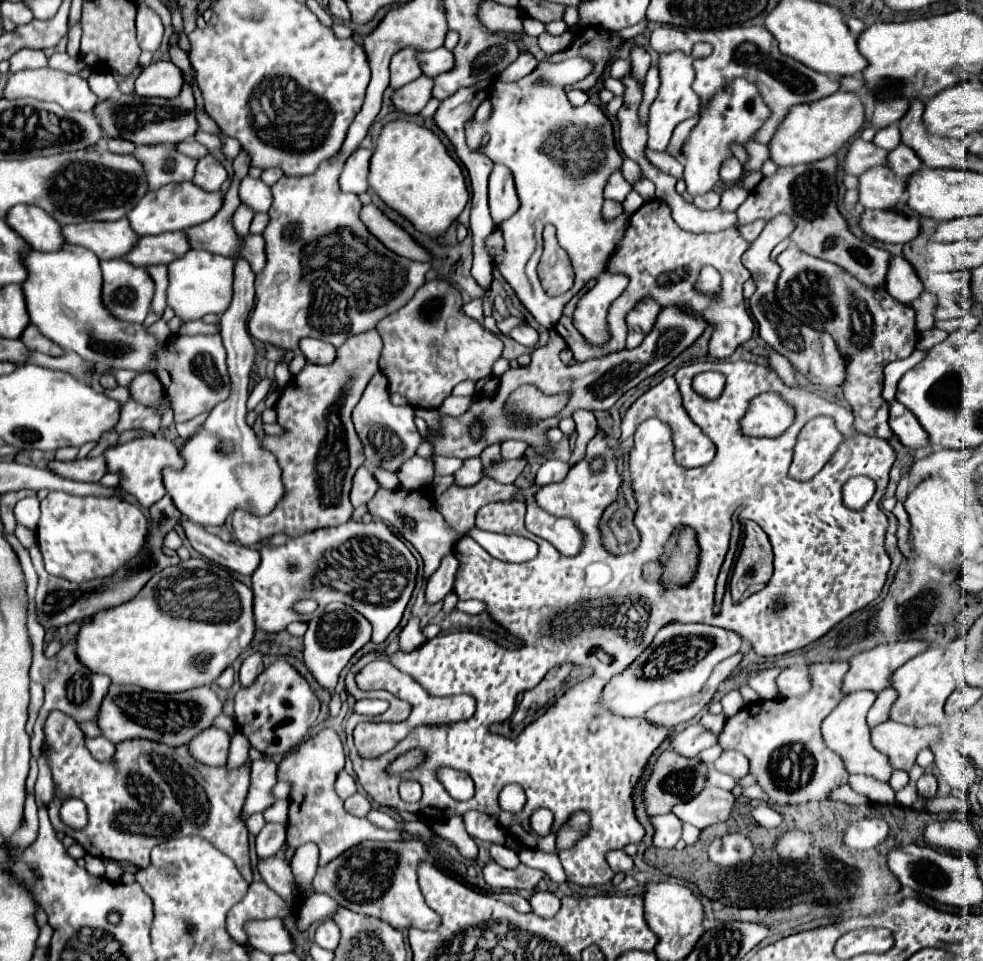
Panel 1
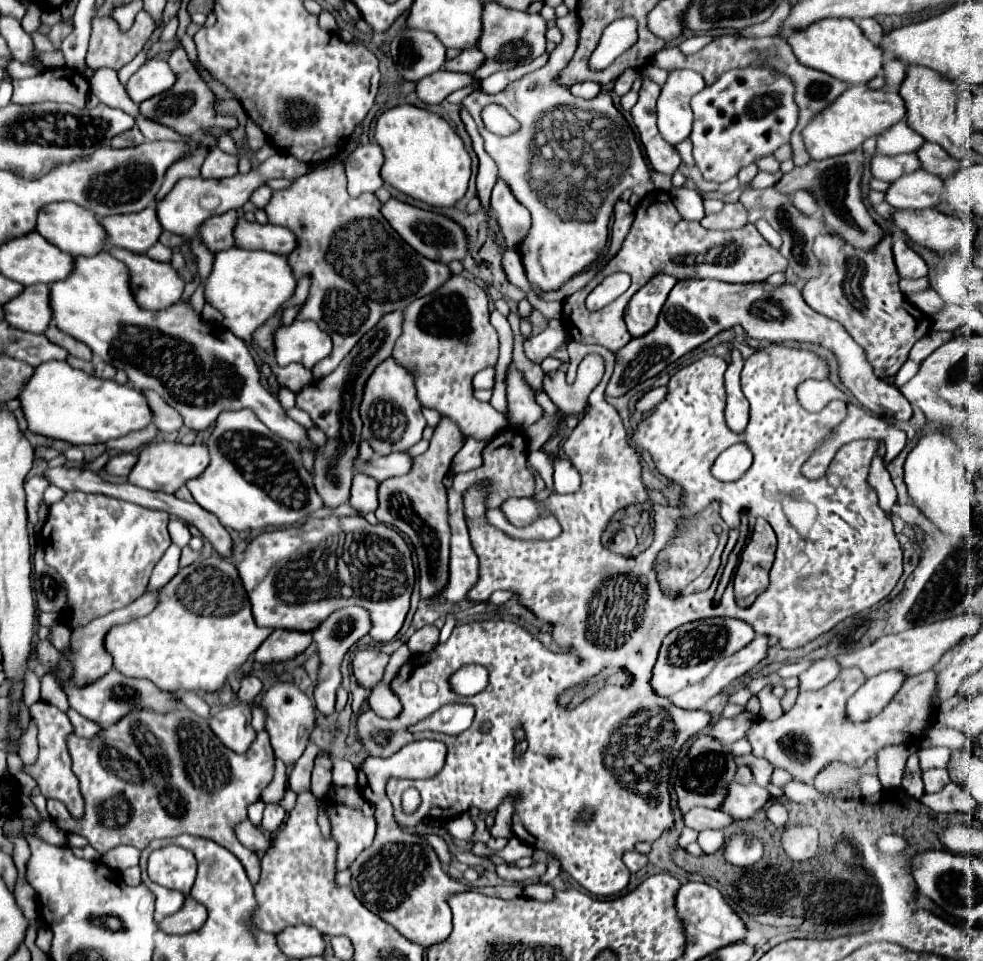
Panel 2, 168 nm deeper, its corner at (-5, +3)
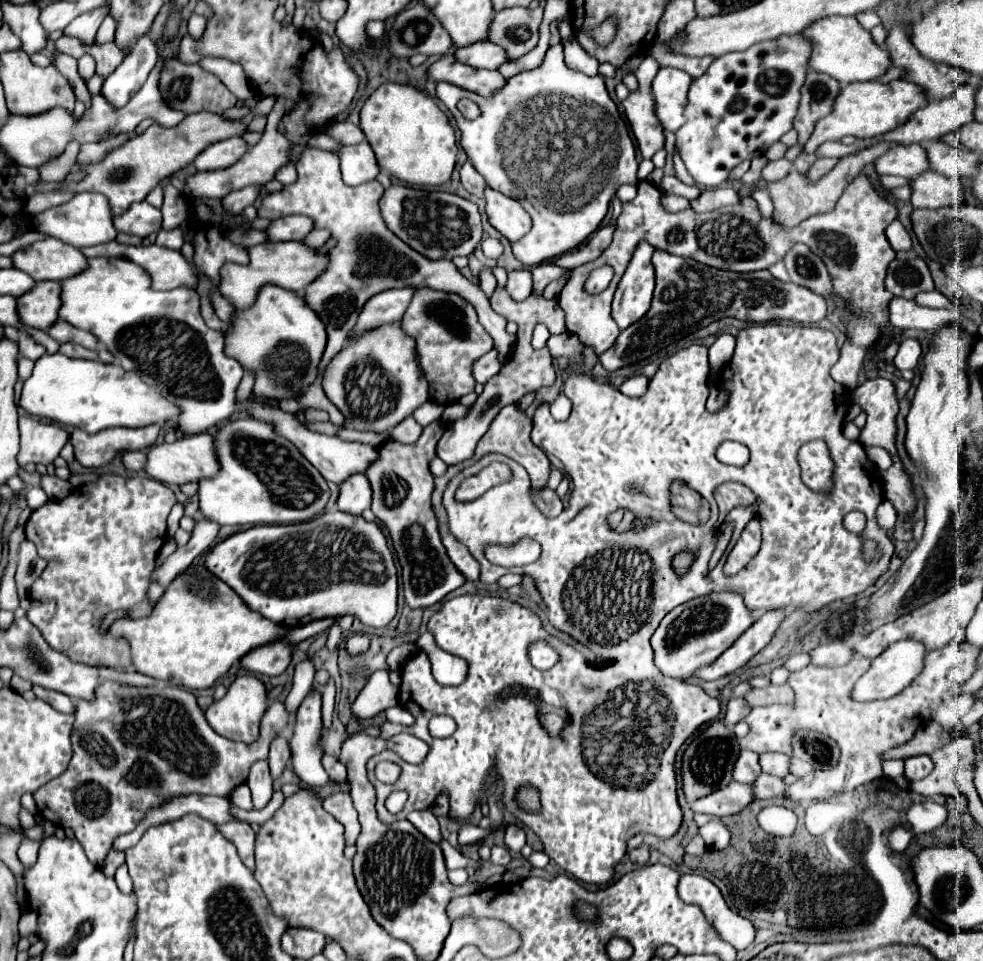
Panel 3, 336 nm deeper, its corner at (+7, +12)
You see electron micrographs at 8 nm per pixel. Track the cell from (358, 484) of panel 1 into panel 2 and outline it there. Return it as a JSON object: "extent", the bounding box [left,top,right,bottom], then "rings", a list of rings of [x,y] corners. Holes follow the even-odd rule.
{"extent":[350,474,378,514],"rings":[[[354,474],[352,480],[352,494],[350,494],[350,506],[356,508],[360,514],[366,512],[374,512],[378,506],[378,498],[376,498],[376,490],[378,490],[378,480],[374,480],[372,476]]]}

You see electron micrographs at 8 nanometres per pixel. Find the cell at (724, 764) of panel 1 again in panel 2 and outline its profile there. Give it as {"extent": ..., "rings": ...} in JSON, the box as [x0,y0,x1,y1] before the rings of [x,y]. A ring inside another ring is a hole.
{"extent":[736,754,772,786],"rings":[[[746,754],[746,756],[738,756],[736,758],[736,764],[746,764],[750,770],[752,770],[752,776],[754,776],[754,782],[758,786],[768,786],[770,784],[770,774],[772,774],[772,764],[764,758],[756,758],[754,754]]]}

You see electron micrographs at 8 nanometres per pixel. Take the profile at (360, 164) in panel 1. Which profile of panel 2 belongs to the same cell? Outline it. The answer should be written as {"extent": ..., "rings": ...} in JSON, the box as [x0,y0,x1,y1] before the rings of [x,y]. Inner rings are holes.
{"extent":[346,144,384,196],"rings":[[[360,144],[346,162],[348,192],[350,196],[360,196],[364,192],[376,192],[384,182],[380,178],[384,156],[378,144]]]}

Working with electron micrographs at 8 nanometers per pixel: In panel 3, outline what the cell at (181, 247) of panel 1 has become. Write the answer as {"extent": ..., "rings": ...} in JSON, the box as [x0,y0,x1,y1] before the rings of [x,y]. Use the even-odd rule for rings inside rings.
{"extent":[224,185,262,213],"rings":[[[248,185],[244,189],[238,189],[238,191],[232,191],[230,195],[224,197],[224,207],[230,211],[230,213],[240,213],[244,207],[252,205],[260,193],[262,185]]]}

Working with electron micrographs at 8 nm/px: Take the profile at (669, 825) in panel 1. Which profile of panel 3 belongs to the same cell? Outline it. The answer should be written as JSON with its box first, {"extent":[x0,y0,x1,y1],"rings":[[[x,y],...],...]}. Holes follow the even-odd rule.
{"extent":[692,781,754,815],"rings":[[[732,781],[730,785],[718,789],[714,795],[708,795],[706,799],[698,799],[692,803],[692,809],[696,813],[708,813],[708,815],[734,815],[740,813],[746,805],[754,801],[754,787],[752,783],[738,783]]]}

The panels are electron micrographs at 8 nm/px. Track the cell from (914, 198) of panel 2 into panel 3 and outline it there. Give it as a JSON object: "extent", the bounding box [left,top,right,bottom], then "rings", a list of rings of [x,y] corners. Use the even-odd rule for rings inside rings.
{"extent":[910,171,964,209],"rings":[[[928,171],[916,179],[910,179],[914,189],[910,203],[916,209],[940,209],[946,205],[964,203],[964,185],[956,177],[944,177]]]}

